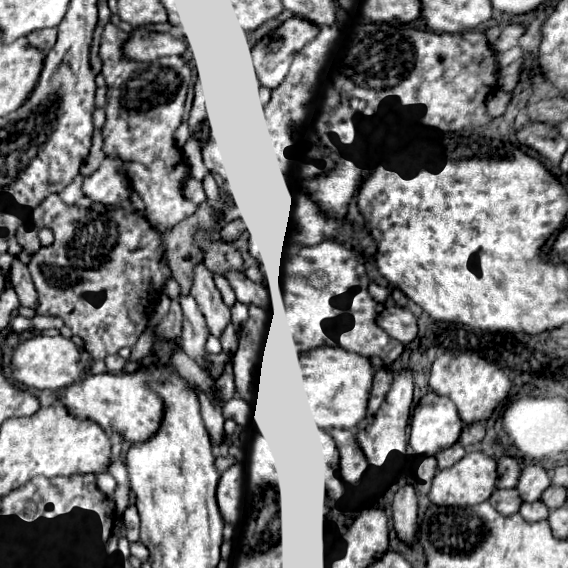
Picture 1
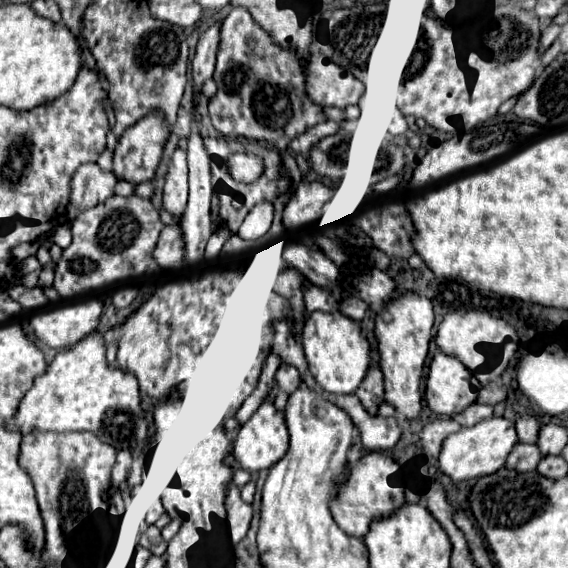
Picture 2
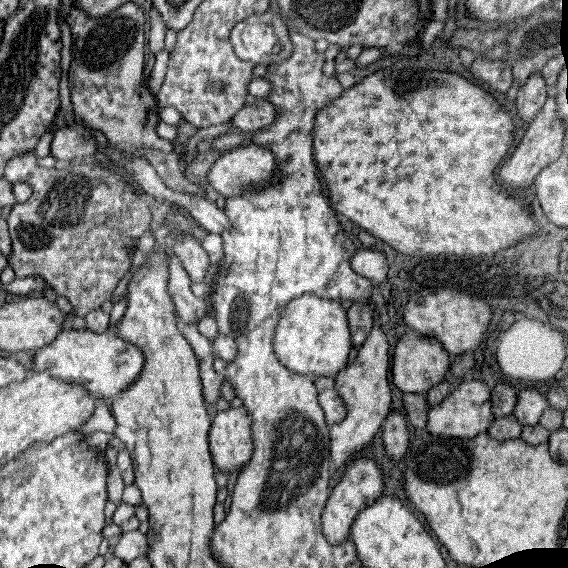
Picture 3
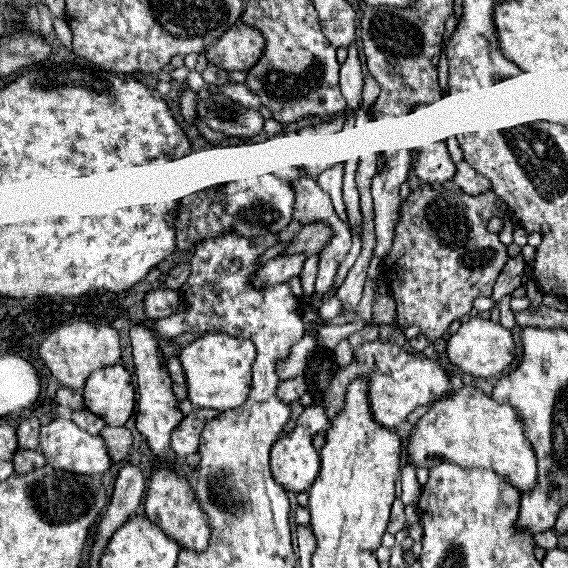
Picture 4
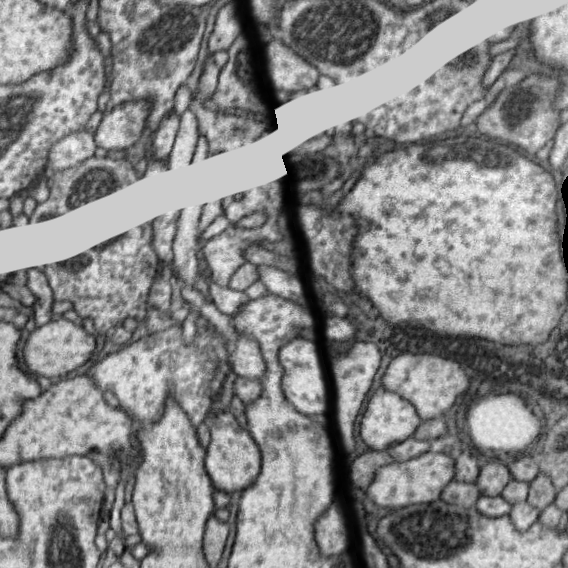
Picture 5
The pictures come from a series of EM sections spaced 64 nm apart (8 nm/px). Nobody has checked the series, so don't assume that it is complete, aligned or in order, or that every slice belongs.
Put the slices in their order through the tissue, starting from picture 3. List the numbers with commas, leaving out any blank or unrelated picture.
3, 1, 4, 5, 2

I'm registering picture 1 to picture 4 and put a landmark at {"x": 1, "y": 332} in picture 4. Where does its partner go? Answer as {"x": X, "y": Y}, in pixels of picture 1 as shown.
{"x": 545, "y": 372}

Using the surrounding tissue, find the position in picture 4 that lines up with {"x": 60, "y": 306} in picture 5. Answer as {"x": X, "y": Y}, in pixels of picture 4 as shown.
{"x": 478, "y": 303}

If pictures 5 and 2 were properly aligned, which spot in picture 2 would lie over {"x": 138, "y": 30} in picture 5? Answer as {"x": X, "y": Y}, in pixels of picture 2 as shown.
{"x": 127, "y": 48}

